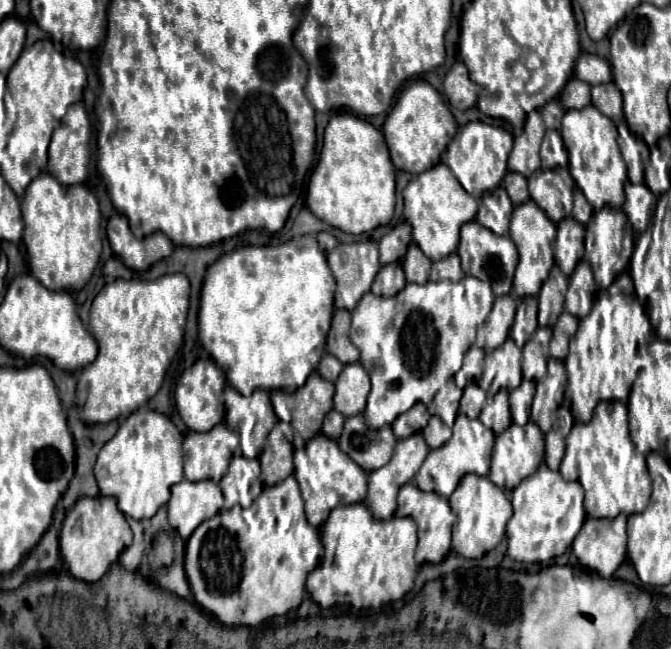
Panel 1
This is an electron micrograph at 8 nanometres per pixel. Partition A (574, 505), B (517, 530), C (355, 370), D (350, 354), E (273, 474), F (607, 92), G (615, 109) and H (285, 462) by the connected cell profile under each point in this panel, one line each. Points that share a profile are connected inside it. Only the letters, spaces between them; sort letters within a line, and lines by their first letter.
A B
C
D
E H
F G

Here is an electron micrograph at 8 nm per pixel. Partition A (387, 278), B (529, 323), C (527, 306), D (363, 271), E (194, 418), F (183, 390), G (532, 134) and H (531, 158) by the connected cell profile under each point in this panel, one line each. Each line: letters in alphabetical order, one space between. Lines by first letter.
A
B C
D
E F
G H

